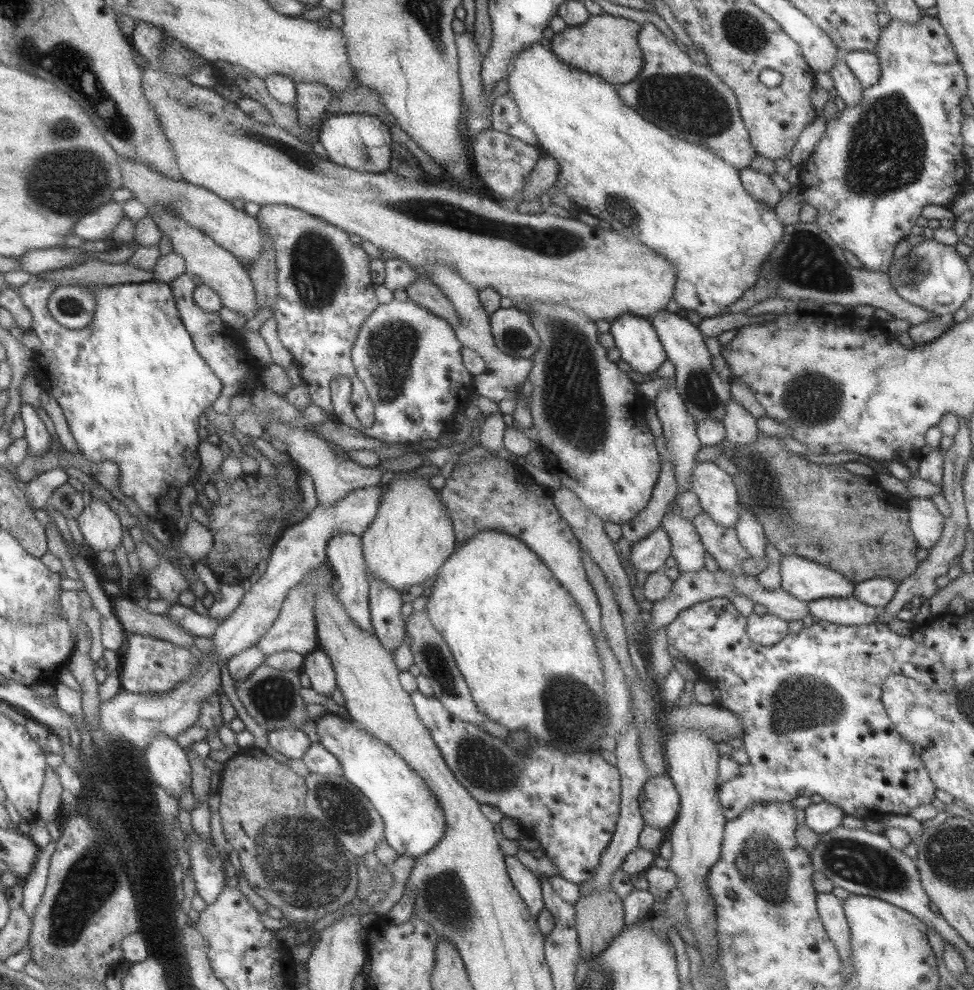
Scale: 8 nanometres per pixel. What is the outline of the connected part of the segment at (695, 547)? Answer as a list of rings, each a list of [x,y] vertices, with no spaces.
[[[674,500],[661,523],[672,543],[671,557],[677,562],[680,573],[700,572],[705,568],[707,550],[693,522],[686,520],[673,504]]]

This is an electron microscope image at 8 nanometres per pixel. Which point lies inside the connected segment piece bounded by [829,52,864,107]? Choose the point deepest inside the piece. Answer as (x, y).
(849, 89)

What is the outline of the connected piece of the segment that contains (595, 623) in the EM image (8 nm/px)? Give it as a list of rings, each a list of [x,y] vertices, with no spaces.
[[[494,456],[491,461],[468,463],[455,467],[451,478],[440,493],[448,514],[454,523],[458,544],[479,532],[498,531],[511,534],[540,555],[544,564],[553,572],[567,592],[582,609],[587,625],[595,636],[604,670],[607,707],[609,710],[608,736],[618,736],[628,728],[628,715],[632,706],[632,693],[628,690],[625,674],[619,660],[610,650],[601,625],[601,606],[582,564],[582,544],[560,515],[552,500],[551,491],[539,486],[518,463]]]

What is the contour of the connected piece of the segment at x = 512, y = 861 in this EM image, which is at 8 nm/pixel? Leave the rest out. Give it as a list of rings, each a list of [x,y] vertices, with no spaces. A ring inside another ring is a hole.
[[[506,855],[505,863],[513,885],[536,919],[540,911],[545,908],[541,882],[537,874],[522,864],[516,855]]]

